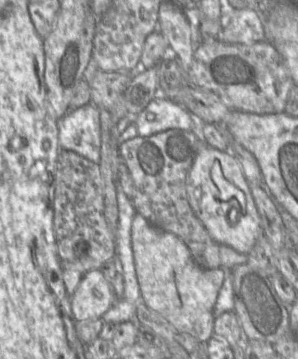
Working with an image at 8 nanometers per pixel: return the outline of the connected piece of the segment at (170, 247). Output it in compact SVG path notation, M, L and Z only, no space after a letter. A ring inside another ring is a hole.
M138 213L132 222L131 241L141 301L180 332L207 342L214 334L213 310L229 272L224 268L201 267L178 236L152 225Z

